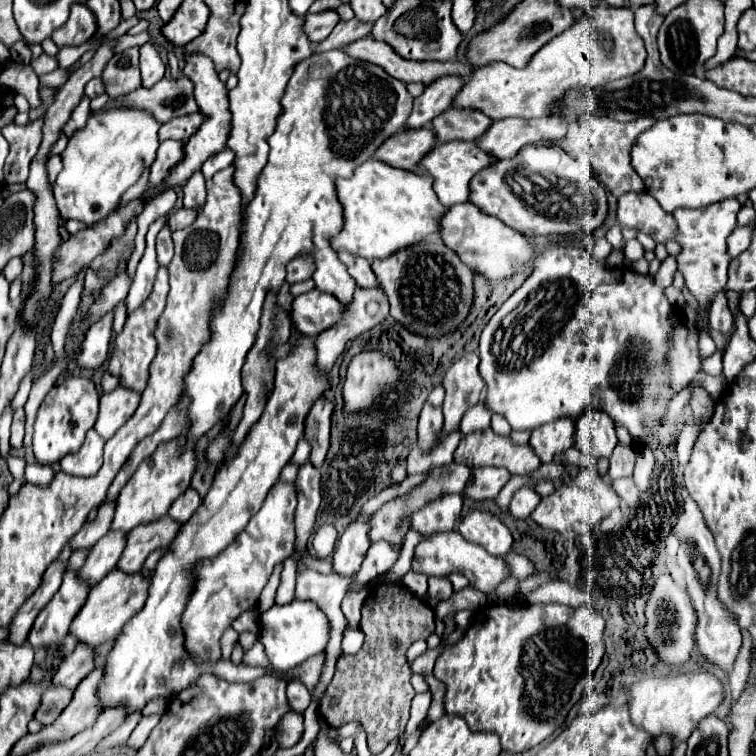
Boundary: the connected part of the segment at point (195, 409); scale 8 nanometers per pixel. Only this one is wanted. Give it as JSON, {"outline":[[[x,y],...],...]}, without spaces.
{"outline":[[[328,50],[312,54],[310,58],[296,64],[292,78],[286,86],[286,92],[280,100],[282,112],[278,116],[278,124],[274,134],[268,138],[270,156],[262,174],[258,176],[258,188],[254,200],[248,204],[242,226],[242,244],[240,254],[236,258],[234,272],[230,276],[228,296],[222,308],[212,318],[212,340],[204,346],[204,350],[196,356],[192,364],[190,376],[186,376],[186,394],[192,398],[190,418],[192,426],[188,428],[188,446],[194,446],[196,440],[206,434],[218,420],[230,412],[230,408],[242,396],[240,386],[240,370],[246,360],[248,350],[256,340],[256,332],[260,328],[260,312],[264,304],[266,290],[280,290],[286,276],[286,262],[298,254],[310,254],[316,260],[314,282],[320,292],[336,296],[344,306],[350,304],[352,294],[356,290],[356,282],[346,272],[344,264],[338,260],[336,252],[330,248],[330,238],[342,228],[342,208],[336,200],[334,178],[350,176],[356,166],[372,158],[372,152],[392,136],[402,130],[410,112],[412,112],[412,96],[406,90],[406,84],[392,78],[384,68],[366,64],[356,60],[342,50]]]}

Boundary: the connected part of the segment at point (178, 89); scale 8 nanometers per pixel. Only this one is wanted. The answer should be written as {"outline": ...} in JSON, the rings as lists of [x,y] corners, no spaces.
{"outline":[[[186,76],[180,80],[162,78],[152,88],[140,86],[128,96],[108,102],[106,108],[112,104],[128,104],[128,106],[140,106],[144,110],[150,110],[162,124],[172,118],[198,112],[198,104],[194,100],[194,84]]]}

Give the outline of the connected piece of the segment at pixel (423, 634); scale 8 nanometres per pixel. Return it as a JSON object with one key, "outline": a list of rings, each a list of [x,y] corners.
{"outline":[[[378,586],[364,602],[362,608],[362,620],[360,630],[366,634],[364,646],[354,656],[340,656],[336,664],[336,674],[332,682],[328,684],[320,710],[324,714],[324,720],[328,724],[348,724],[348,722],[362,722],[366,734],[368,734],[368,748],[370,750],[384,750],[392,738],[396,738],[410,718],[410,702],[414,698],[414,688],[410,686],[410,674],[412,670],[406,666],[406,648],[420,638],[428,638],[434,632],[434,610],[420,600],[416,594],[412,594],[406,586]]]}

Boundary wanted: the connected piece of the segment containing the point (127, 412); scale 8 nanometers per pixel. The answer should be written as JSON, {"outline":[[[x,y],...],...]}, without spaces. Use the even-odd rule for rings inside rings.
{"outline":[[[118,386],[116,390],[100,396],[100,414],[94,424],[96,432],[108,440],[116,434],[116,430],[126,424],[126,420],[136,412],[140,404],[140,392]]]}

